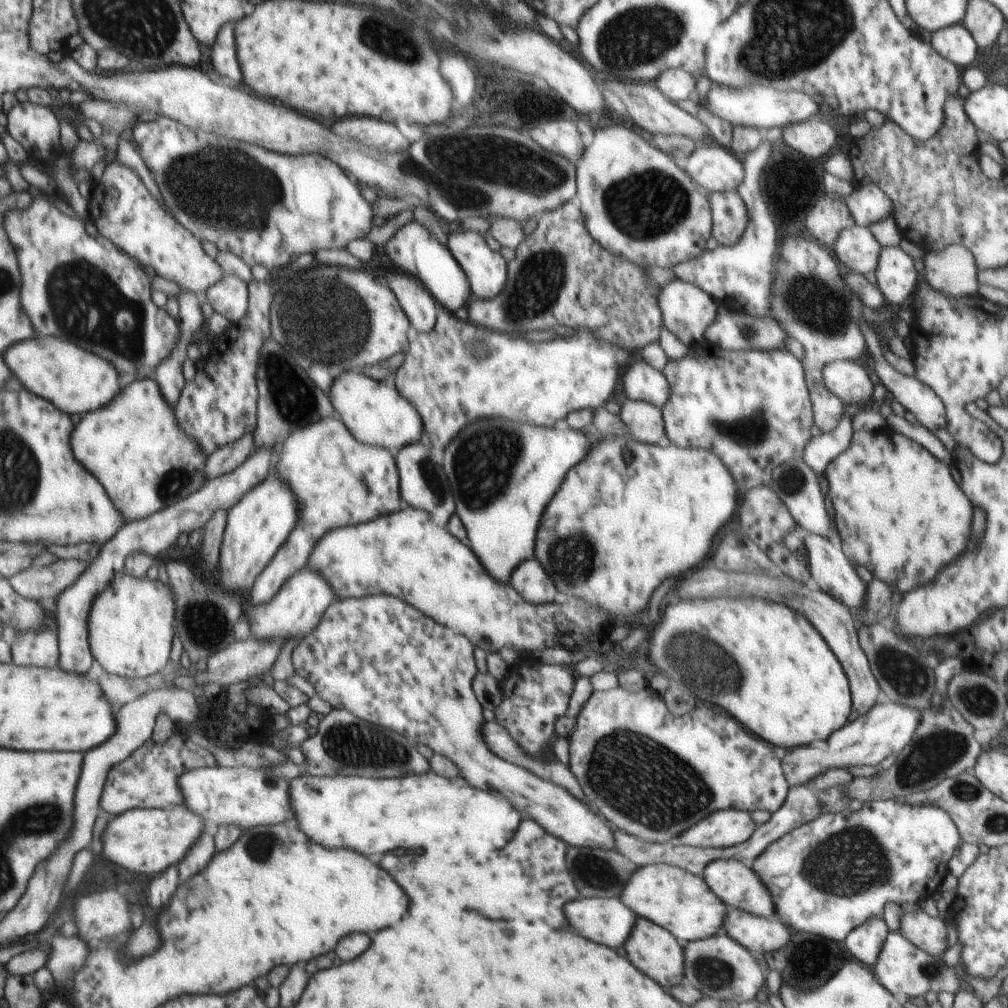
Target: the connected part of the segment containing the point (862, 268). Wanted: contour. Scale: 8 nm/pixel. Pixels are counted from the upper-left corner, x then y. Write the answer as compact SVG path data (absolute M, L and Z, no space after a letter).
M854 224L838 233L830 250L844 269L864 275L875 271L881 247L868 227Z

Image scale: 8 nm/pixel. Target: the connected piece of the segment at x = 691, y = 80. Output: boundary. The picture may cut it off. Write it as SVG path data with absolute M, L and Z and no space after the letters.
M669 68L654 80L660 92L673 103L686 100L696 90L697 78L684 68Z

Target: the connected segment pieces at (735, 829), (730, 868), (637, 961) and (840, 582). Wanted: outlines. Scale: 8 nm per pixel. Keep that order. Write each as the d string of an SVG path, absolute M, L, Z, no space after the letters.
M714 811L685 832L682 831L674 841L680 845L701 849L732 847L746 842L757 826L746 811Z
M716 859L710 861L703 868L700 876L702 876L708 888L710 888L726 906L736 907L739 908L740 911L759 917L770 918L774 916L774 903L768 889L748 865L742 864L736 859Z
M638 917L624 946L626 956L632 962L632 966L636 966L643 975L657 982L663 989L668 990L684 981L683 943L675 939L665 928L650 922L648 919Z
M816 533L804 534L803 544L806 550L808 550L807 567L811 574L812 584L818 586L826 594L833 596L844 606L848 606L851 612L853 612L852 608L858 610L860 606L863 606L866 584L854 572L852 564L842 554L842 550L833 546L826 537L817 535Z

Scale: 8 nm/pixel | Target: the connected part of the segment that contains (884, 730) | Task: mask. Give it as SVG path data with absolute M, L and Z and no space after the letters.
M892 701L875 704L866 714L859 714L853 721L848 720L842 728L834 731L827 738L827 746L824 748L805 746L788 750L781 759L781 767L789 788L810 786L816 776L834 768L878 767L884 758L890 754L896 756L910 744L921 716L922 712Z

